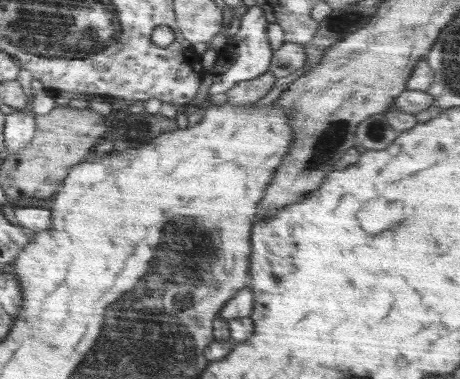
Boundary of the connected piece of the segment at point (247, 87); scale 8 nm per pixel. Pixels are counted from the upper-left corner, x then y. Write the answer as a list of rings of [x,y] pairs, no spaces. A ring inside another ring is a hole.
[[[271,72],[263,73],[250,81],[239,82],[226,93],[227,103],[232,106],[251,107],[264,98],[276,82]]]

